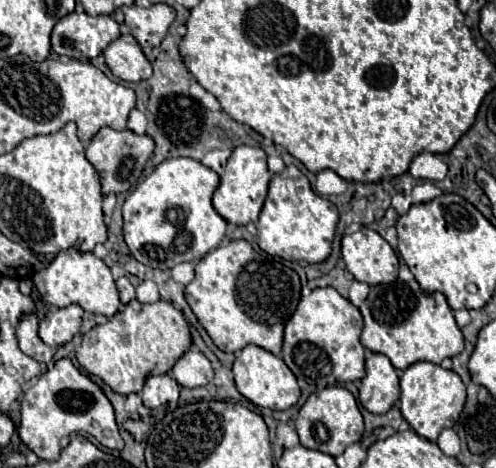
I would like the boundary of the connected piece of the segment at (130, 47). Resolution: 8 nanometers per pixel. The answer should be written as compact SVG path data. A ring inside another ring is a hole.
M120 35L104 49L108 69L124 81L142 81L152 77L152 65L132 35Z

